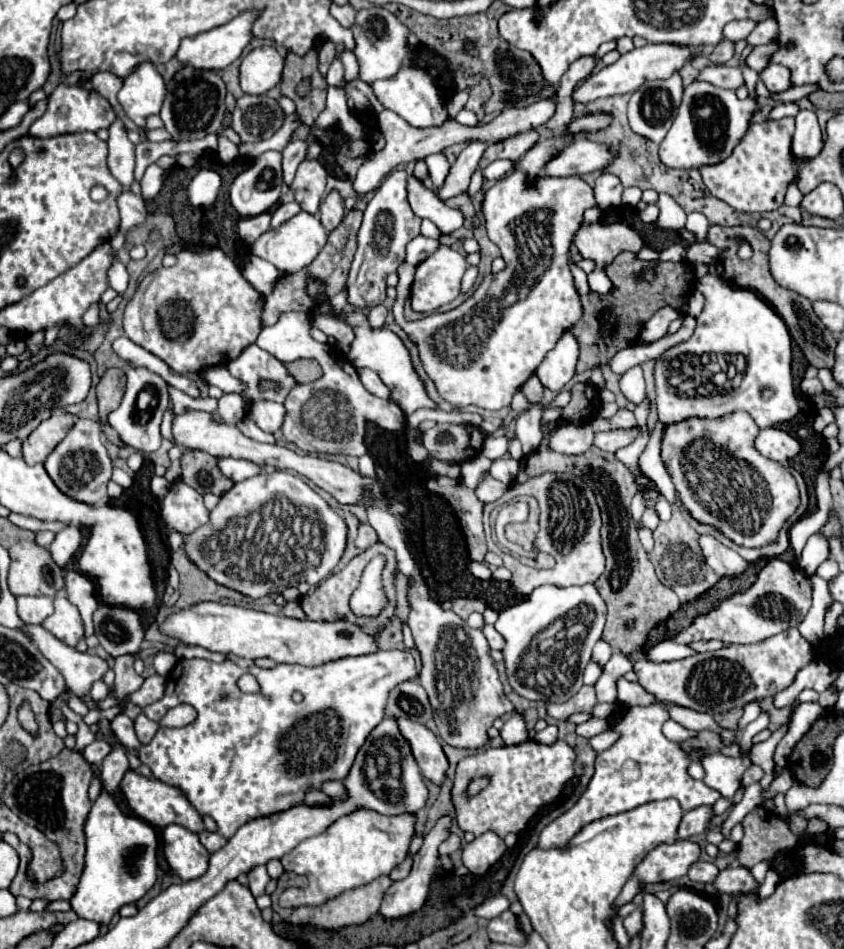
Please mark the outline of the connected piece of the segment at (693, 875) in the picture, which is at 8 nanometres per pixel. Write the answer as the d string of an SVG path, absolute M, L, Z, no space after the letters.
M697 861L693 863L693 867L689 869L687 877L691 881L699 881L699 883L713 883L717 879L717 867L713 863L705 863L705 861Z

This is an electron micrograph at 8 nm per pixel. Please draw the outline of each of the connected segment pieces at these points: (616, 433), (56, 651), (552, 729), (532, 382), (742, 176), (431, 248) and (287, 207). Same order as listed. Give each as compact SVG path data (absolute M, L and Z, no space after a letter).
M635 427L635 429L611 429L611 431L599 431L599 433L595 433L593 445L599 447L599 449L603 449L603 451L615 453L615 451L621 449L621 447L631 445L639 435L641 435L641 429L639 429L639 427Z
M25 625L23 633L59 669L59 673L65 677L67 687L77 697L87 695L91 691L93 681L101 679L101 675L105 675L105 671L109 669L109 665L107 665L105 659L101 659L97 655L79 653L79 651L71 649L69 645L61 643L59 639L55 639L41 625Z
M547 725L543 731L535 735L535 741L539 743L553 743L557 739L557 725Z
M535 375L525 381L525 385L521 387L521 391L523 391L523 395L525 395L529 401L539 401L541 395L543 395L543 387L541 387L541 383L539 383L539 379L537 379Z
M793 117L779 121L751 123L745 137L737 143L733 153L715 165L699 167L701 179L713 197L729 203L737 211L773 211L783 205L787 185L793 181L799 165L791 153L791 137L795 129Z
M417 235L411 243L407 245L405 261L417 266L429 255L433 255L441 247L439 239L427 239L423 235Z
M293 201L293 203L281 203L275 211L273 211L273 221L271 227L279 227L281 223L285 223L287 219L291 219L293 215L297 215L301 211L301 207Z

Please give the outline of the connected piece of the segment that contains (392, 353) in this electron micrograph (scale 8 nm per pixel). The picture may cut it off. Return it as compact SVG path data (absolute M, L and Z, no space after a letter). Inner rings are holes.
M363 311L349 313L345 317L345 321L349 321L355 327L355 337L357 337L357 341L353 341L353 349L349 349L349 353L347 353L349 363L353 363L357 369L359 367L369 367L369 369L377 371L379 377L383 379L383 383L391 389L391 399L403 409L405 415L411 415L421 407L435 409L435 403L425 395L425 387L423 387L421 379L417 377L417 373L413 371L409 351L405 349L405 345L401 343L401 339L395 333L391 333L385 327L375 329L375 331L369 329L367 315Z

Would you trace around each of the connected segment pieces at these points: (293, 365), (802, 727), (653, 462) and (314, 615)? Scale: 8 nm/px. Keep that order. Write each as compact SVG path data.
M313 359L291 361L291 363L287 363L287 369L299 383L313 383L323 375L321 365L317 361L313 361Z
M801 703L792 715L791 724L785 737L775 749L775 763L787 765L787 757L797 745L797 741L811 728L814 721L825 716L825 709L817 703Z
M665 423L655 425L655 431L651 433L649 443L647 443L647 447L643 449L643 453L639 457L639 467L649 479L653 479L657 483L663 497L667 499L669 504L673 505L676 501L675 487L673 487L673 483L671 483L671 479L669 479L669 475L667 475L667 471L665 471L665 467L661 463L661 457L659 457L663 427L665 427Z
M375 543L371 549L367 549L367 551L363 551L363 553L359 553L357 557L353 557L351 561L349 561L349 565L343 569L343 571L339 571L339 573L335 573L335 575L331 575L331 577L327 577L313 593L307 593L307 595L303 595L301 599L299 599L299 603L301 603L301 609L305 611L305 615L309 617L309 619L313 619L313 621L335 621L335 619L349 619L349 621L353 621L353 623L361 623L361 621L365 621L365 619L361 619L361 617L357 617L353 611L351 611L351 607L349 607L349 599L351 599L351 595L353 595L353 591L359 587L359 581L361 581L361 575L363 575L363 569L367 567L367 563L373 559L373 557L377 557L377 555L383 555L385 557L385 567L383 567L383 575L381 575L381 583L383 583L383 591L385 591L385 597L387 597L387 605L385 605L385 609L377 615L377 617L367 617L367 631L369 633L379 633L387 623L389 623L389 617L393 615L393 611L395 611L395 589L393 589L393 571L395 571L395 567L397 567L397 561L395 561L395 555L393 555L393 551L391 549L387 549L383 543Z

